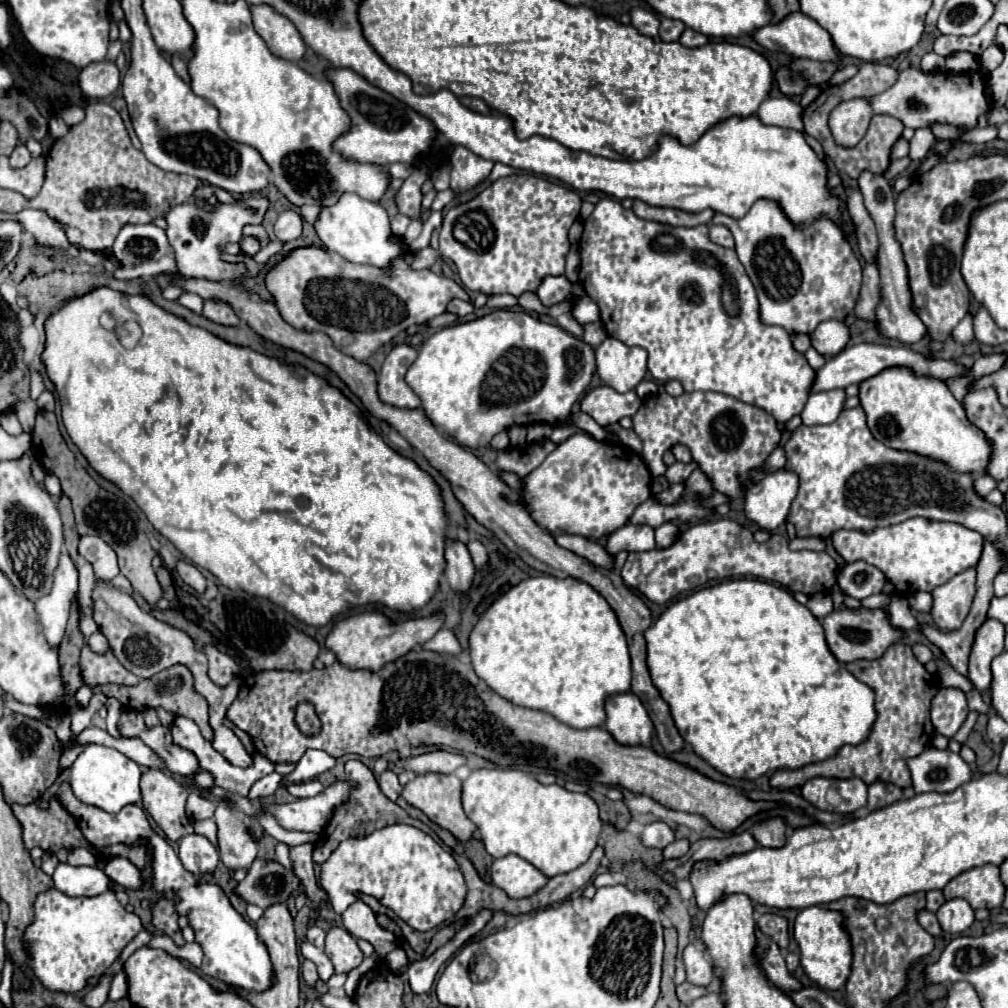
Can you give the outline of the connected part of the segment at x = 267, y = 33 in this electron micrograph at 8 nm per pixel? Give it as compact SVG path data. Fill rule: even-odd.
M251 5L251 15L257 35L265 41L273 55L289 61L299 61L303 57L305 43L287 17L275 13L271 5Z

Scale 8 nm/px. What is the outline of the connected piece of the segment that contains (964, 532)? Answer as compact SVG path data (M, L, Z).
M913 517L889 527L877 527L869 533L841 529L831 535L831 541L835 551L847 563L863 559L881 569L887 581L895 585L895 593L903 597L913 597L919 591L931 591L951 581L957 573L975 567L983 549L983 537L973 529L923 517Z

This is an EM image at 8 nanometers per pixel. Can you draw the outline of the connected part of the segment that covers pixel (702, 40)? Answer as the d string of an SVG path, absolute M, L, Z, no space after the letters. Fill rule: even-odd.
M685 29L679 41L681 41L685 47L701 47L701 45L709 43L711 39L709 39L707 35L703 35L703 33L697 33L697 31L693 31L693 29Z

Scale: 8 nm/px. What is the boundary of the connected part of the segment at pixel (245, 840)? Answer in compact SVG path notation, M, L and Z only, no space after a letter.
M219 803L215 817L213 817L215 825L217 825L217 839L219 839L219 857L225 863L227 869L235 871L239 867L249 869L251 863L257 857L257 841L251 841L251 833L247 833L247 819L239 813L235 813L231 807Z

